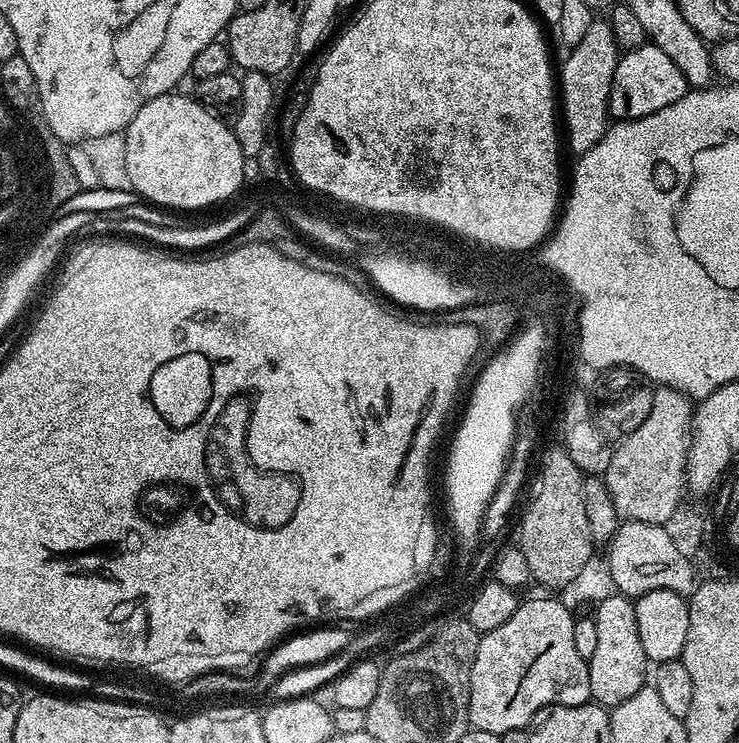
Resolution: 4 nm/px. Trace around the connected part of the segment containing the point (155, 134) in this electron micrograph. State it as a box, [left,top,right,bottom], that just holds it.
[123,94,245,210]

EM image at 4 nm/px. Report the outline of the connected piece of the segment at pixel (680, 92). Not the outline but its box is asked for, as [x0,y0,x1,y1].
[608,42,689,121]

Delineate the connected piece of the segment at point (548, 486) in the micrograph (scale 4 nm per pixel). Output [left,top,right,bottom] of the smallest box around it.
[518,450,594,589]

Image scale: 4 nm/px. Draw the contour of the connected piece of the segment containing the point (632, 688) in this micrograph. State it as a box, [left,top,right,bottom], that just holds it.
[588,594,650,710]

